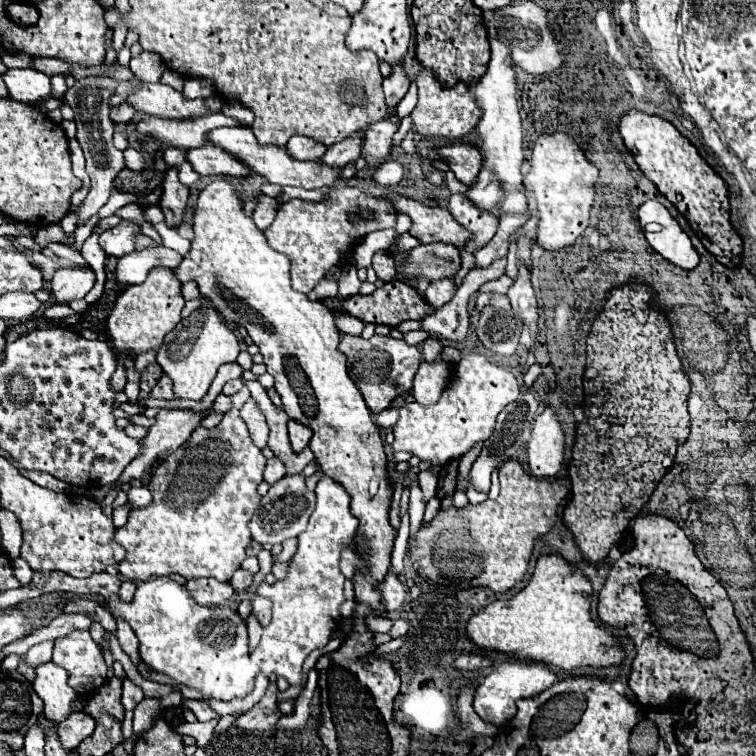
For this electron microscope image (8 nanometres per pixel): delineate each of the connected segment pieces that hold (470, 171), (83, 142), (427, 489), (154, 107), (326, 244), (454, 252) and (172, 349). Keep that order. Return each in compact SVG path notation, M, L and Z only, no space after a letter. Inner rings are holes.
M456 142L456 144L444 144L436 148L440 160L448 164L448 168L456 174L456 178L468 186L474 184L474 178L478 176L482 168L482 154L478 148L466 144L466 142Z
M88 76L82 80L76 80L76 84L72 88L66 90L64 98L70 104L70 108L74 110L74 122L78 126L78 142L84 150L86 156L86 172L90 176L90 192L84 198L84 202L78 206L76 216L78 222L76 226L82 226L88 218L96 216L98 210L108 202L112 190L114 190L114 178L118 176L118 172L124 168L124 154L112 144L112 134L114 134L114 122L110 122L110 86L116 86L114 80L110 78L100 78L100 76Z
M426 470L426 472L420 472L418 474L418 482L420 482L420 488L422 488L422 494L424 494L424 502L428 502L434 492L436 492L436 474L432 470Z
M130 80L118 82L118 86L112 90L114 96L128 94L126 102L140 114L150 116L162 116L162 118L196 118L202 116L206 106L202 106L202 98L186 100L180 92L166 84L134 84Z
M344 187L334 188L322 202L306 202L306 200L288 200L282 202L276 214L276 220L264 230L268 244L286 254L292 268L290 268L290 278L292 278L292 288L298 292L308 294L314 290L314 286L324 278L328 266L344 264L346 252L360 242L362 236L366 236L372 230L380 228L392 228L396 224L396 214L390 210L390 202L382 198L374 198L370 194L364 194L356 188ZM362 206L370 206L374 210L374 218L360 218L358 224L348 222L348 214L358 214Z
M418 244L404 254L398 274L408 280L426 278L428 282L454 278L460 270L460 252L452 244Z
M202 302L200 310L190 314L188 318L182 318L180 324L166 334L156 362L162 366L164 374L174 382L174 396L176 398L190 398L190 400L202 400L218 372L218 368L226 362L236 362L236 356L240 354L240 346L232 330L226 326L226 322L216 314L214 306L210 302Z

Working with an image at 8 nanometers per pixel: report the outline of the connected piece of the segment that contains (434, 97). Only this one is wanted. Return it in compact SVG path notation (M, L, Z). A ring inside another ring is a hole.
M420 70L416 84L418 84L418 104L410 116L412 116L414 128L422 136L428 136L428 138L434 138L434 136L464 138L466 134L470 134L476 128L478 118L480 118L480 110L478 110L478 104L474 100L470 100L470 108L468 108L468 86L466 84L458 82L452 88L444 88L434 78L434 74L430 74L430 70Z

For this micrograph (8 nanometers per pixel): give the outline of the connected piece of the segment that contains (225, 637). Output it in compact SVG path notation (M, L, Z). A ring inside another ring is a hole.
M160 576L160 578L148 580L148 582L138 582L132 602L124 602L124 600L120 600L118 594L110 594L110 598L106 598L104 604L106 604L106 610L114 618L122 618L132 626L132 630L136 632L136 636L140 640L142 662L146 666L150 666L152 670L170 676L180 686L198 690L204 700L210 700L210 698L232 700L236 696L246 696L252 692L254 678L260 670L258 670L258 666L254 666L250 662L246 624L242 622L242 618L238 616L236 610L202 606L190 596L190 592L184 584L178 584L178 582L170 580L168 576Z

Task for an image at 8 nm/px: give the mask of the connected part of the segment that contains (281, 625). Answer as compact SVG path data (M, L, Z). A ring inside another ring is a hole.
M326 474L320 476L316 486L316 510L308 520L308 528L298 536L298 550L288 564L284 580L274 584L260 582L256 596L270 598L272 620L264 628L258 648L252 652L260 670L270 676L282 676L290 686L304 686L302 664L308 654L320 646L326 646L340 622L340 606L346 600L342 594L344 574L340 572L340 554L352 544L358 532L358 520L350 512L350 496L342 484L334 482Z

